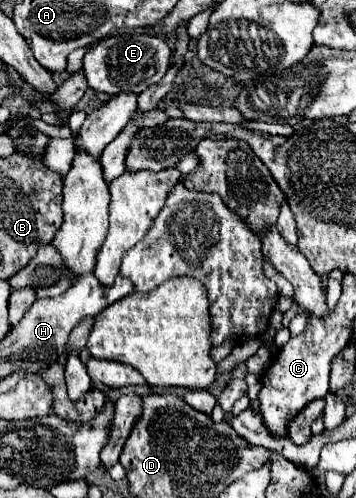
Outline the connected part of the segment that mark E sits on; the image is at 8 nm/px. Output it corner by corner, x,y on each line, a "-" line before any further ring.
127,31
127,33
113,33
107,39
91,45
83,57
83,73
89,87
97,93
119,95
119,93
135,93
139,95
149,85
159,83
169,65
171,65
171,49
169,45
151,35
151,31

